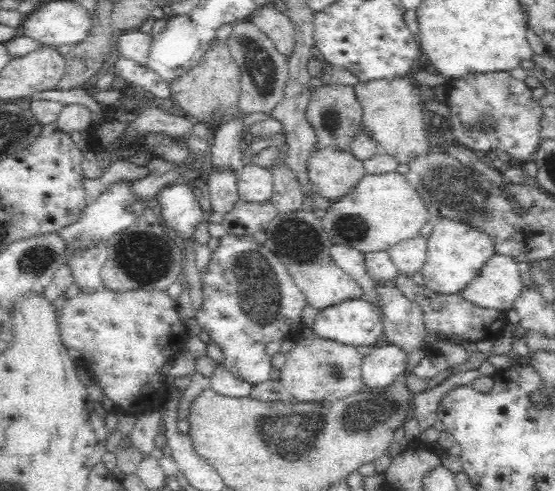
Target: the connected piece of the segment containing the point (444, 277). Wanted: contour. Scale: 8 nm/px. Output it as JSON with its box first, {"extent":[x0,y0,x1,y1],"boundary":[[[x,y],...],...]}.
{"extent":[419,218,493,295],"boundary":[[[445,218],[435,219],[432,232],[426,238],[425,260],[419,268],[423,276],[423,287],[444,295],[460,293],[471,278],[475,278],[479,266],[483,266],[483,262],[493,253],[493,241],[487,235],[475,232],[464,223]]]}

